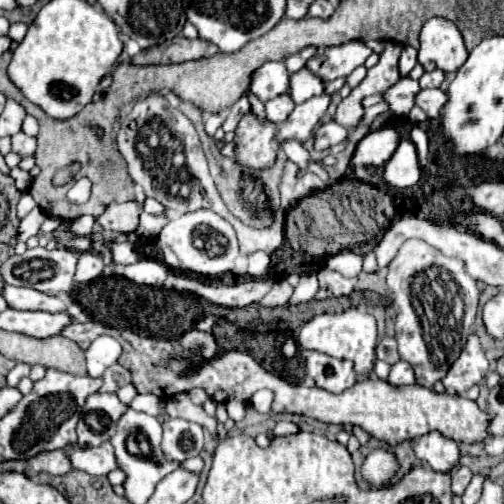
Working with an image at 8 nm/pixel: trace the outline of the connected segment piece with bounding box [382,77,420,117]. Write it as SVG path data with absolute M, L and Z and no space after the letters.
M404 77L398 83L394 83L392 87L388 87L382 95L392 111L398 111L402 117L406 117L408 111L414 107L414 95L418 89L420 89L418 81Z

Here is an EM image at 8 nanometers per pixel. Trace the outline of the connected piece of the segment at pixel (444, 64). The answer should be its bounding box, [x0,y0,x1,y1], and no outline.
[418,17,468,71]

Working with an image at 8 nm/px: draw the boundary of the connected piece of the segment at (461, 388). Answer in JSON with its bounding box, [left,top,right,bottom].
[442,335,488,395]

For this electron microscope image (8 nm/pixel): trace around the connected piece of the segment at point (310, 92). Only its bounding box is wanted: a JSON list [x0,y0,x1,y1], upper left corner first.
[290,69,326,103]

